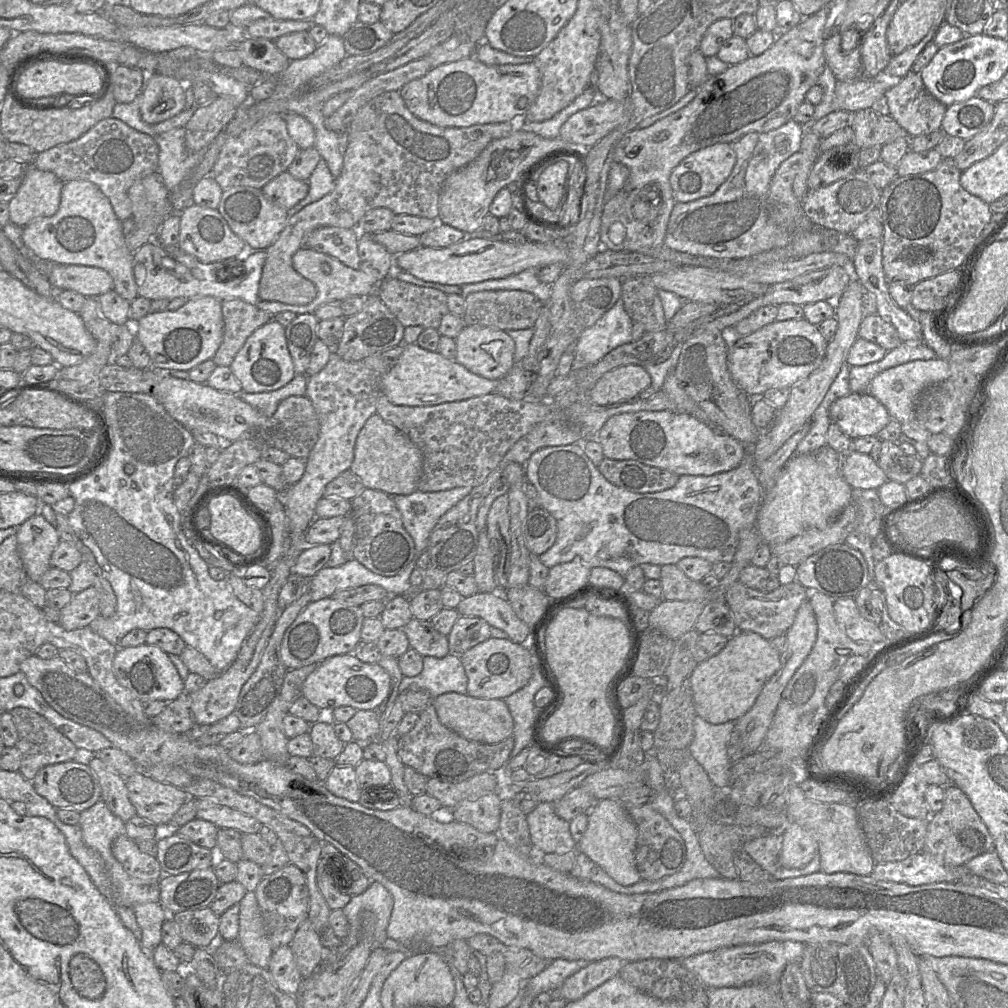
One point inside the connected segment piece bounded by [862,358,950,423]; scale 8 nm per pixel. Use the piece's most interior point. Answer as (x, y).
(896, 388)

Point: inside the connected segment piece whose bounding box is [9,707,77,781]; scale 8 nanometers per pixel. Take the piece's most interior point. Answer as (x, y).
(39, 742)

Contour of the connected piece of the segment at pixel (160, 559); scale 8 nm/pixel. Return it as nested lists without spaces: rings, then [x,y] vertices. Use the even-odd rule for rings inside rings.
[[[104,392],[103,407],[99,404],[97,405],[105,426],[106,448],[99,464],[90,474],[68,486],[70,496],[73,497],[75,505],[74,509],[67,516],[67,521],[76,536],[93,553],[97,564],[102,569],[104,578],[111,584],[116,596],[117,606],[115,613],[111,617],[99,615],[89,624],[89,627],[95,633],[116,646],[118,646],[120,640],[133,629],[143,629],[147,632],[155,628],[169,628],[176,632],[184,640],[186,645],[201,652],[219,673],[223,673],[236,659],[243,642],[260,620],[260,614],[248,607],[234,595],[226,579],[216,581],[211,578],[209,575],[209,565],[201,558],[198,551],[191,545],[182,531],[181,513],[173,499],[173,493],[176,489],[174,484],[174,469],[181,458],[187,457],[191,447],[196,441],[191,431],[172,418],[163,405],[151,394]]]

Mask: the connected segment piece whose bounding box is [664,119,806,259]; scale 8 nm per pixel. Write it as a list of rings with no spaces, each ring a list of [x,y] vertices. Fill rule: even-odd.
[[[791,119],[777,129],[765,133],[750,132],[733,142],[732,147],[736,153],[736,162],[729,177],[710,196],[690,202],[675,203],[668,221],[664,246],[678,252],[713,259],[750,258],[773,248],[787,247],[793,237],[787,232],[781,232],[769,219],[765,209],[765,198],[769,191],[771,179],[778,167],[794,153],[800,151],[805,131],[803,125]],[[781,134],[784,134],[789,142],[785,153],[778,153],[775,150],[774,139]]]

